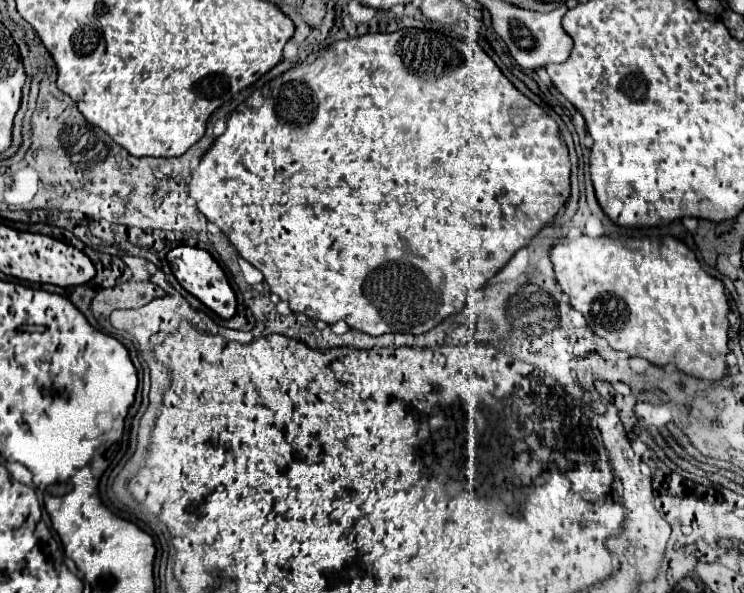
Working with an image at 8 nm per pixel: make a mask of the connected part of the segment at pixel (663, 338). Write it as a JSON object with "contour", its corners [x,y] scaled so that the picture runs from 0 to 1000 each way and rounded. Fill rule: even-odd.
{"contour":[[[777,398],[777,401],[750,401],[745,408],[745,415],[739,418],[739,438],[745,445],[745,459],[747,459],[747,472],[753,476],[755,489],[766,499],[766,513],[782,526],[782,533],[788,536],[790,550],[798,556],[798,563],[809,567],[817,573],[817,580],[825,587],[825,590],[833,590],[833,594],[841,594],[844,600],[860,600],[860,604],[868,604],[871,610],[882,614],[882,617],[895,617],[895,614],[909,614],[911,624],[922,627],[922,631],[930,631],[935,637],[944,637],[944,641],[968,641],[973,631],[976,631],[976,597],[978,597],[978,506],[976,506],[976,496],[973,496],[973,479],[954,465],[944,449],[941,442],[935,438],[935,428],[914,405],[909,405],[906,398],[892,398],[892,401],[876,401],[871,405],[868,411],[849,411],[847,405],[844,408],[836,408],[836,405],[825,405],[825,401],[817,401],[817,398],[804,398],[804,401],[796,401],[796,398]]]}

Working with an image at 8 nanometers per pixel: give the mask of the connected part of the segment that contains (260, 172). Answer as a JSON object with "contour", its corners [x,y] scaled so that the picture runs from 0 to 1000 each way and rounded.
{"contour":[[[546,47],[546,51],[527,54],[527,57],[489,57],[489,61],[478,61],[478,64],[454,67],[452,74],[444,74],[438,84],[430,84],[427,94],[411,98],[406,108],[384,118],[374,132],[358,138],[352,148],[341,152],[336,159],[336,165],[331,165],[309,192],[304,223],[298,229],[293,229],[290,239],[288,239],[288,246],[269,266],[266,283],[258,287],[258,300],[255,300],[255,310],[253,314],[255,314],[255,331],[266,344],[266,354],[306,398],[306,405],[315,411],[315,418],[320,422],[320,428],[328,438],[333,438],[336,445],[341,445],[355,462],[355,476],[363,482],[363,492],[371,496],[376,506],[384,506],[390,513],[390,523],[392,526],[419,523],[419,536],[425,536],[425,540],[433,540],[438,546],[452,546],[452,543],[462,540],[470,553],[478,553],[478,556],[492,560],[497,567],[511,567],[511,563],[519,563],[519,560],[570,563],[578,553],[583,553],[586,546],[591,546],[602,530],[621,526],[624,516],[626,516],[629,496],[637,492],[637,489],[642,489],[642,486],[648,486],[699,418],[704,418],[750,361],[753,351],[758,351],[758,344],[761,344],[761,337],[766,331],[766,266],[763,266],[763,250],[761,250],[761,243],[758,243],[758,236],[753,229],[750,209],[737,192],[731,192],[726,182],[720,182],[707,162],[702,162],[691,148],[691,142],[672,121],[672,115],[664,108],[664,101],[642,74],[629,74],[626,78],[621,67],[605,64],[605,61],[594,57],[594,54]]]}

